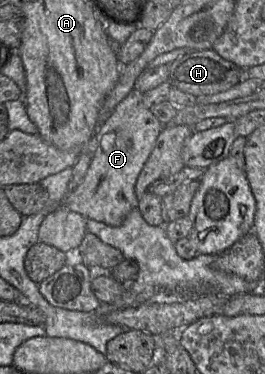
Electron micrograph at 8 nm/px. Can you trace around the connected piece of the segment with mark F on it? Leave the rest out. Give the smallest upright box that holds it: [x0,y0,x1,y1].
[62,89,164,226]

